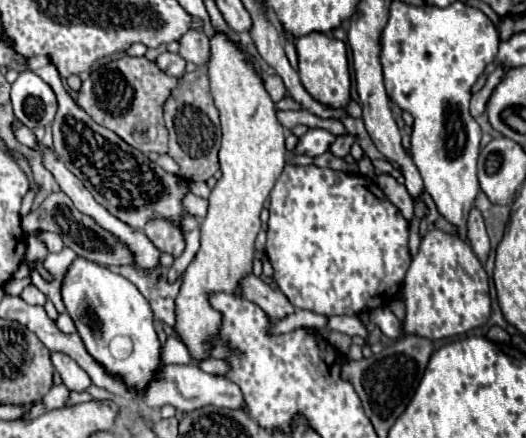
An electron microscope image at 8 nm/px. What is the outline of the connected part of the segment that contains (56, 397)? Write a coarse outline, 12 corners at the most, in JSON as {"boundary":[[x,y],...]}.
{"boundary":[[64,384],[53,385],[25,417],[66,406],[69,391]]}

